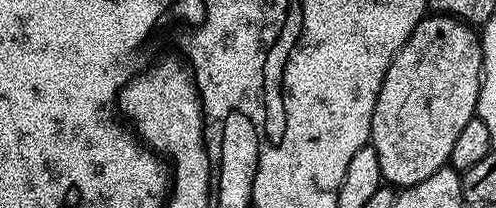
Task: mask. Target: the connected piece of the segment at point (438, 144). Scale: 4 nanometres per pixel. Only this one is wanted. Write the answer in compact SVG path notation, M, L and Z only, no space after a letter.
M420 22L411 40L407 40L405 47L395 56L375 108L371 144L379 156L382 179L394 188L399 182L423 184L423 180L431 180L435 172L446 169L460 134L477 117L479 96L480 90L425 90L425 25Z

